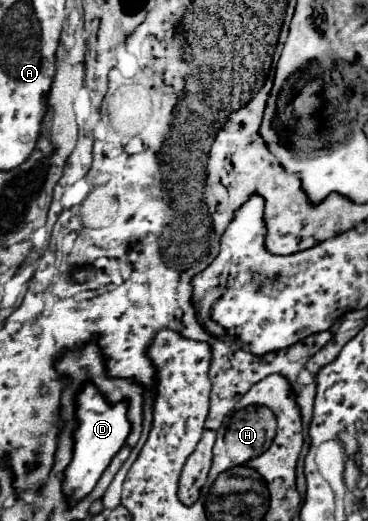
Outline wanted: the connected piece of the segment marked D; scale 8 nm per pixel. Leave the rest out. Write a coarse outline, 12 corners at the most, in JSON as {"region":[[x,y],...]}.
{"region":[[92,383],[76,397],[80,425],[62,485],[70,503],[94,489],[130,433],[126,401]]}

